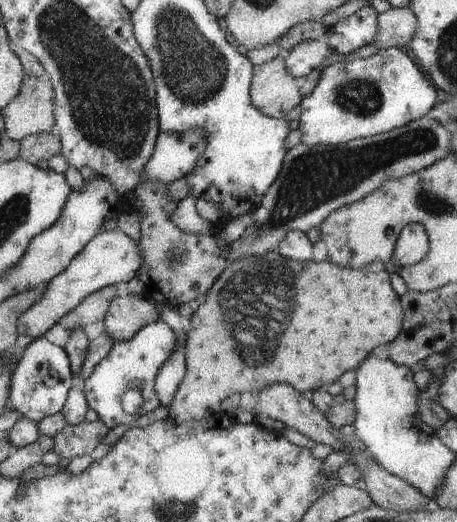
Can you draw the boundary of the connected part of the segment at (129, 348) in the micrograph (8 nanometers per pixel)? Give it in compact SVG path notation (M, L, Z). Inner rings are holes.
M161 320L144 326L129 342L114 342L107 358L104 358L93 374L85 381L83 394L89 405L90 412L97 412L99 421L103 422L109 430L127 424L131 429L137 424L137 419L147 412L153 412L161 406L155 392L155 381L159 369L173 356L177 350L177 338L175 332L169 328L166 322ZM129 390L139 392L143 398L143 405L137 414L130 415L121 406L121 396Z

